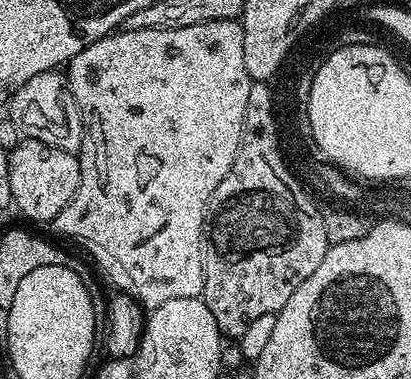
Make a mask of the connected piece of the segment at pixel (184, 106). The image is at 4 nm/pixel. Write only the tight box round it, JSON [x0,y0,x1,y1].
[52,21,252,311]

